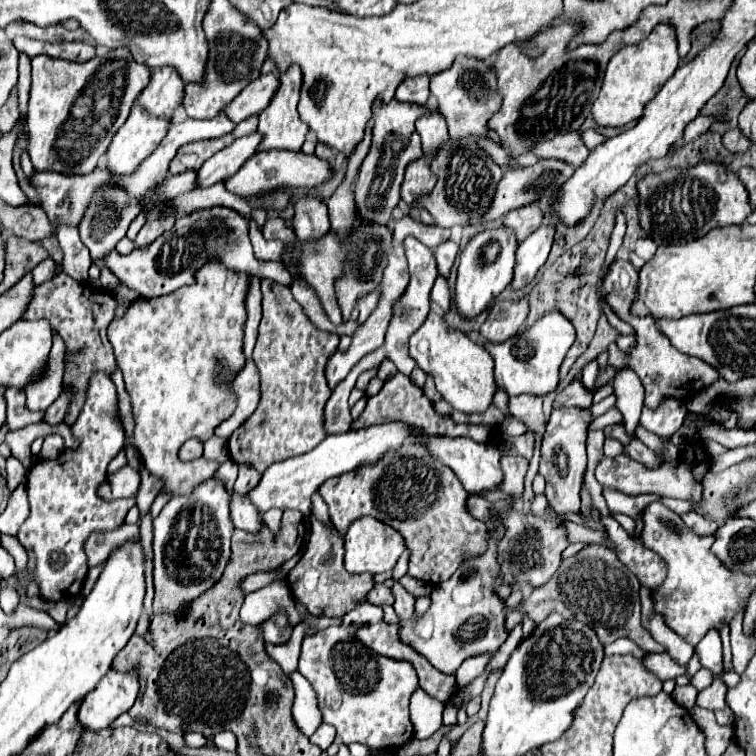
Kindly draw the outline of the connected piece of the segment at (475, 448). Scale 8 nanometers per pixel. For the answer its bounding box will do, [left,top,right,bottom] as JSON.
[428,438,502,496]

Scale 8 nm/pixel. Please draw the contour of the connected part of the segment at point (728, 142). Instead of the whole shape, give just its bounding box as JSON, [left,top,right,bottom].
[722,130,750,152]

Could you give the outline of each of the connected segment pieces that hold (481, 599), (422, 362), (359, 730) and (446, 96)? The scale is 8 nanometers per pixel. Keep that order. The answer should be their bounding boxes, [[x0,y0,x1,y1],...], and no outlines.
[[392,538,508,676],[408,310,496,414],[298,626,418,752],[430,58,502,144]]

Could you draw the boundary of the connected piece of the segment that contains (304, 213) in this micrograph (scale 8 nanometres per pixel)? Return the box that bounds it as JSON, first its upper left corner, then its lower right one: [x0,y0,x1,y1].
[290,196,330,242]

